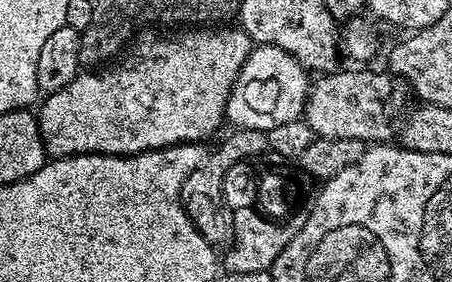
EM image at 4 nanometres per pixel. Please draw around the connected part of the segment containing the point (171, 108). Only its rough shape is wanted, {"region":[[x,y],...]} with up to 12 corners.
{"region":[[241,26],[139,31],[36,112],[47,157],[206,142]]}

